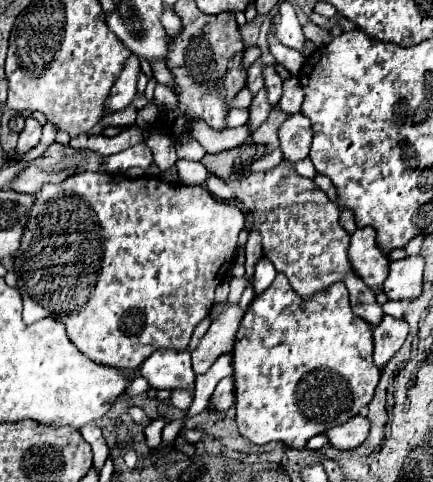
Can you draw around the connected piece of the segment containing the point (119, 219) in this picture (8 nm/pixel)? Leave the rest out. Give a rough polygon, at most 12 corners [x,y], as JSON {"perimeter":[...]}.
{"perimeter":[[46,184],[22,318],[138,370],[186,350],[244,214],[202,186]]}

